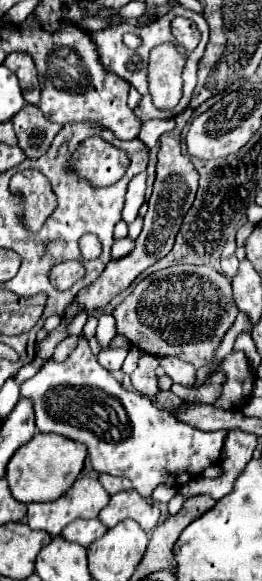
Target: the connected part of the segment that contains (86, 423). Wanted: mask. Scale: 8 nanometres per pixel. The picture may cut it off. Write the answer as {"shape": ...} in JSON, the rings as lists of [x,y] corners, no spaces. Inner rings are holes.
{"shape":[[[80,335],[76,349],[68,355],[66,361],[54,361],[48,359],[42,369],[26,379],[20,385],[22,397],[34,399],[34,411],[36,411],[36,427],[42,433],[58,433],[62,437],[68,437],[72,441],[78,441],[86,445],[90,463],[98,473],[110,473],[118,477],[128,477],[134,485],[134,489],[142,497],[150,497],[152,491],[158,485],[170,485],[170,487],[182,487],[192,477],[202,475],[202,471],[210,465],[216,465],[222,455],[222,447],[226,441],[228,431],[200,431],[188,423],[178,421],[170,411],[158,409],[150,397],[138,393],[138,391],[126,391],[92,355],[88,341]]]}

